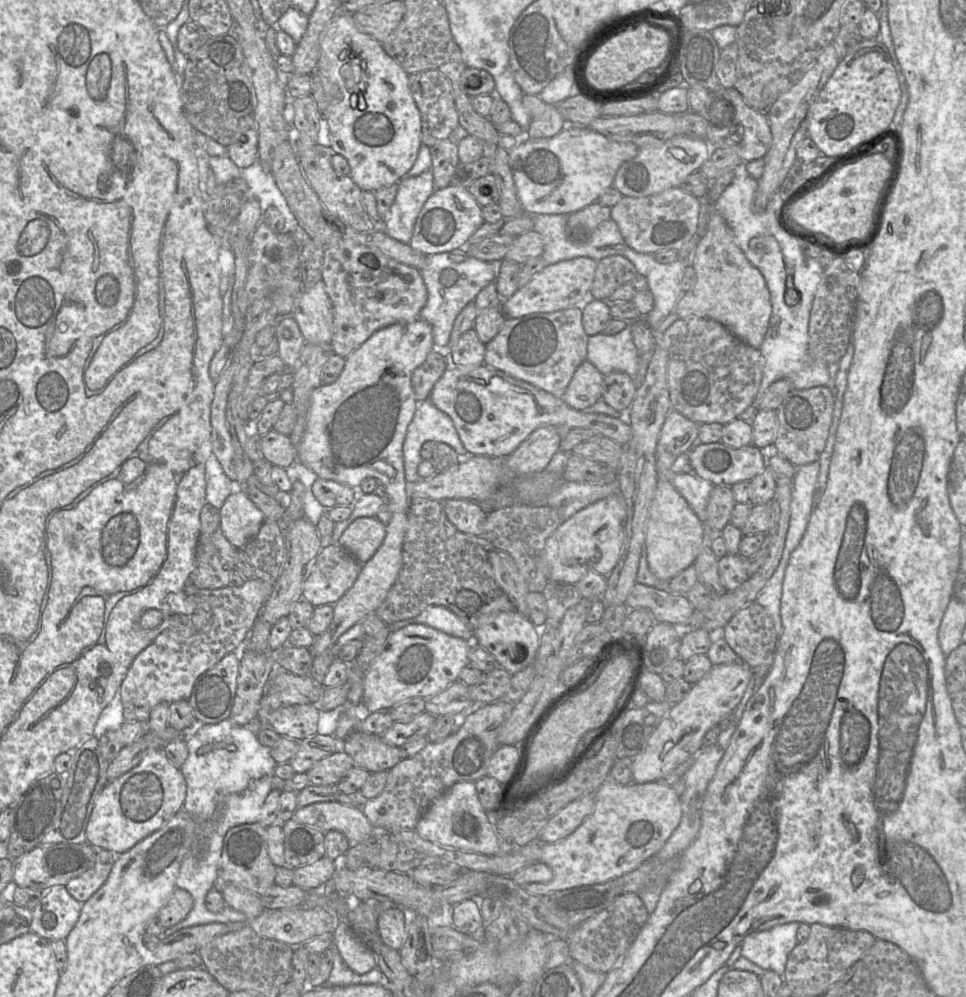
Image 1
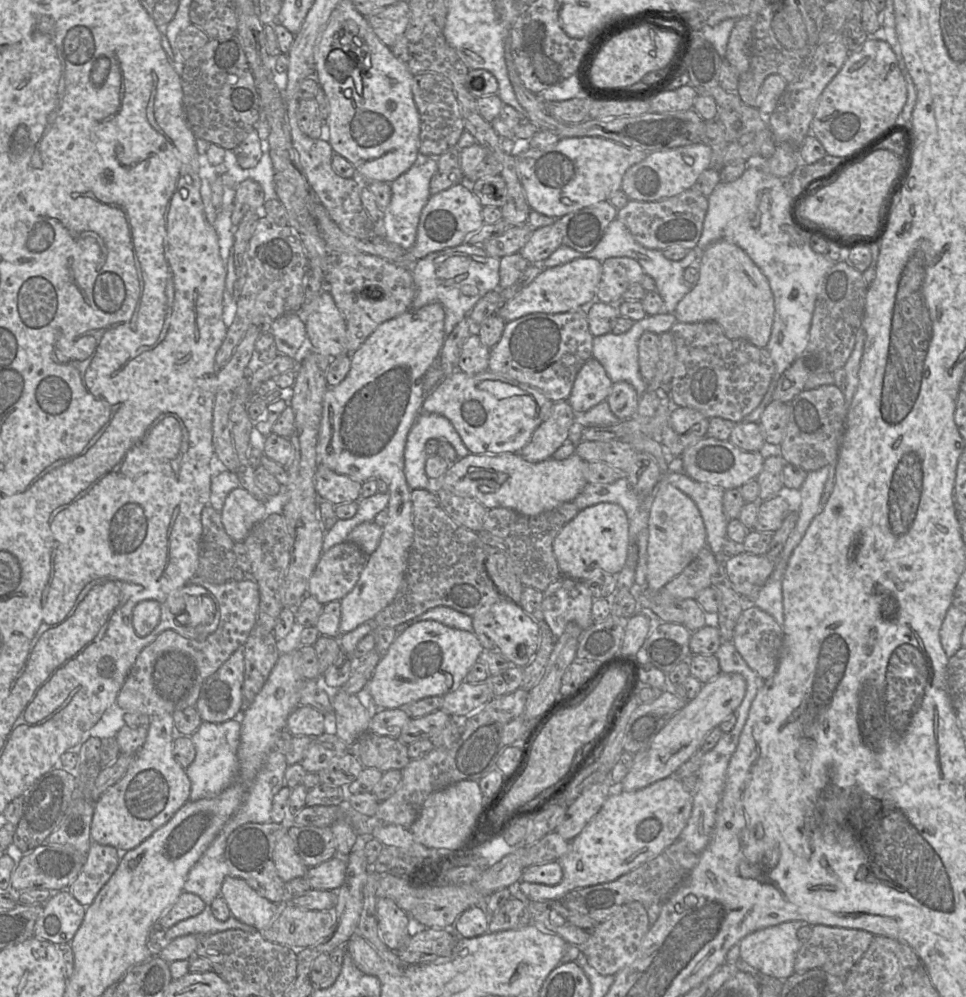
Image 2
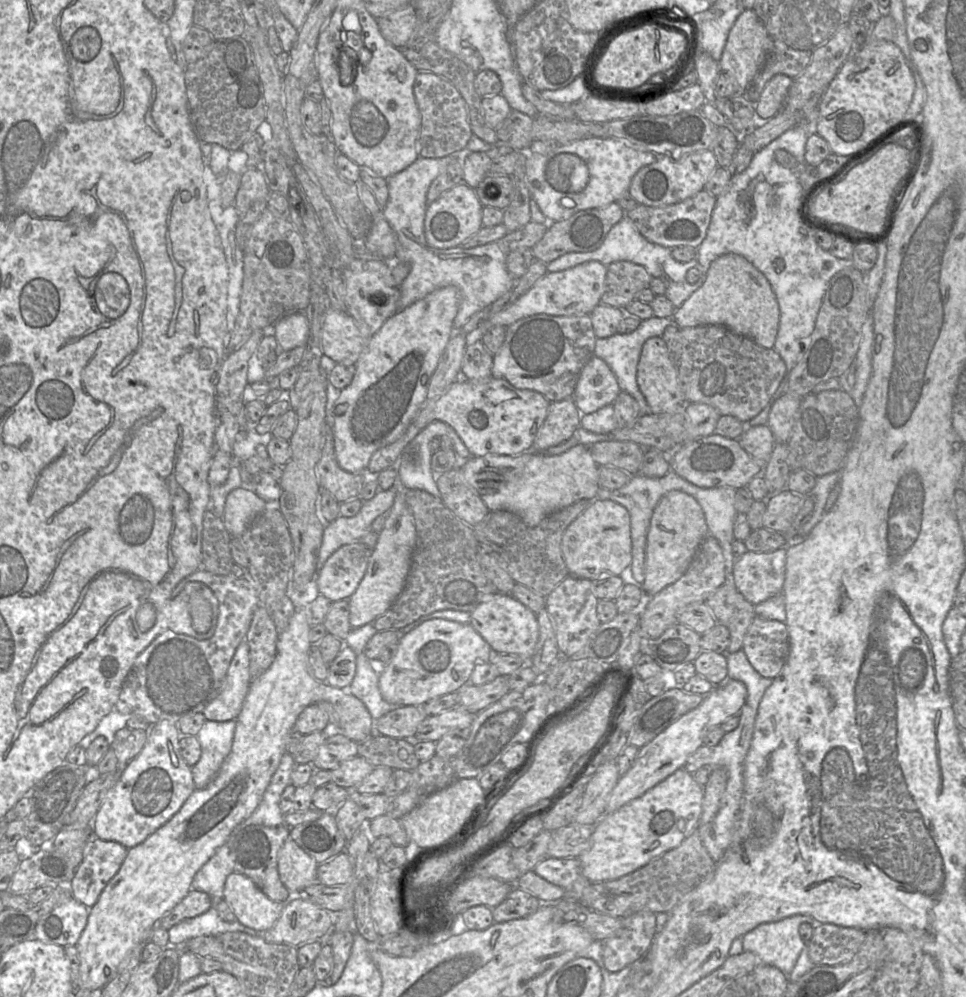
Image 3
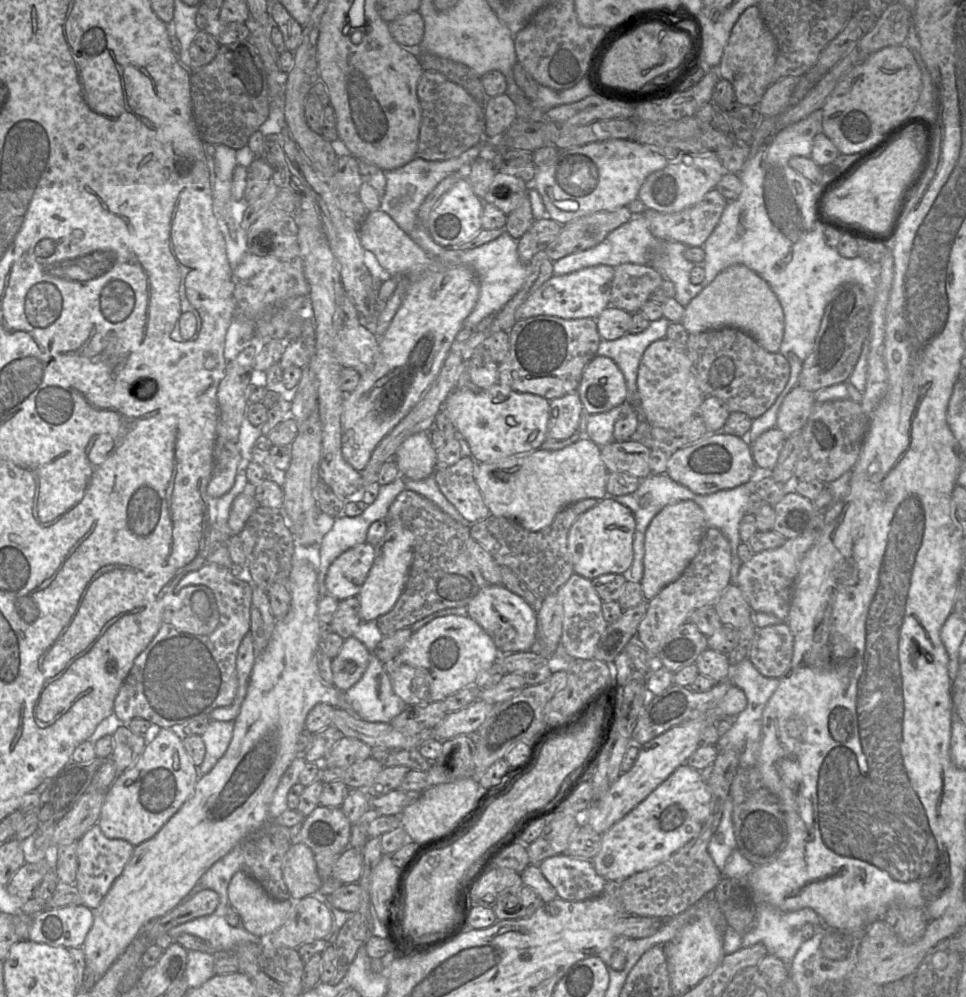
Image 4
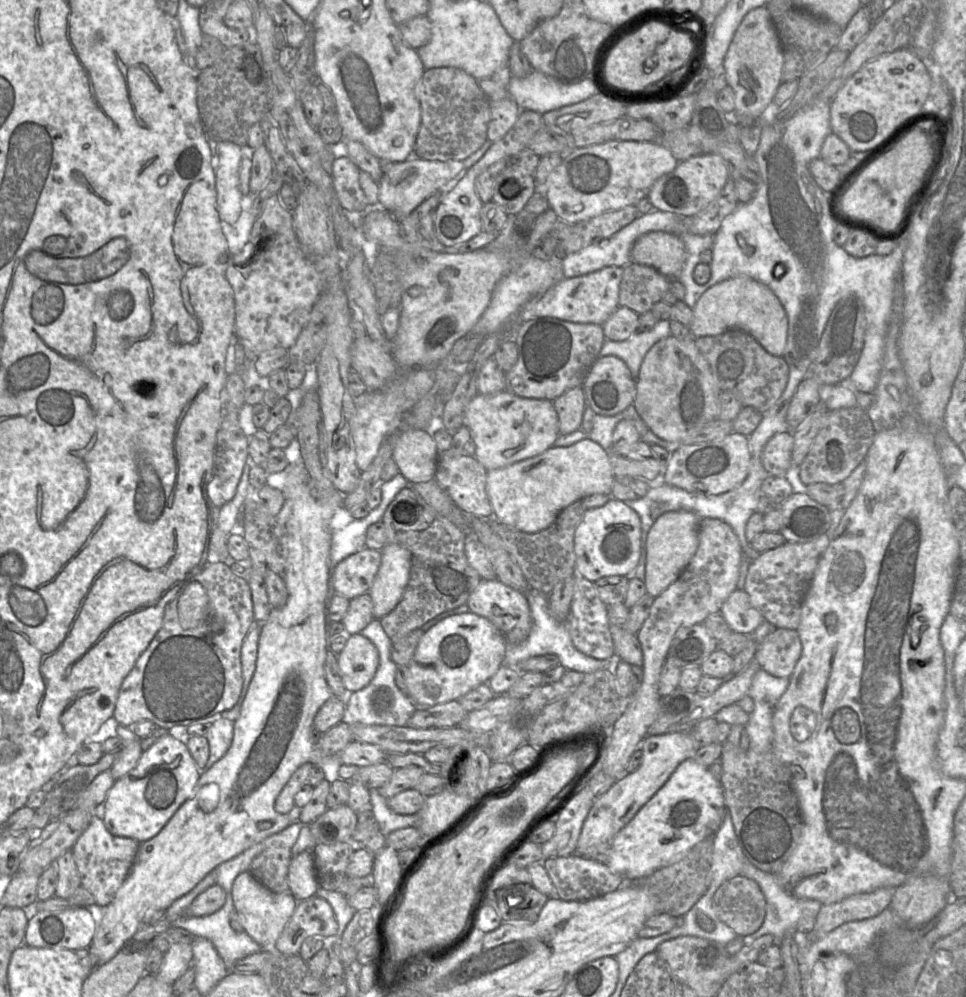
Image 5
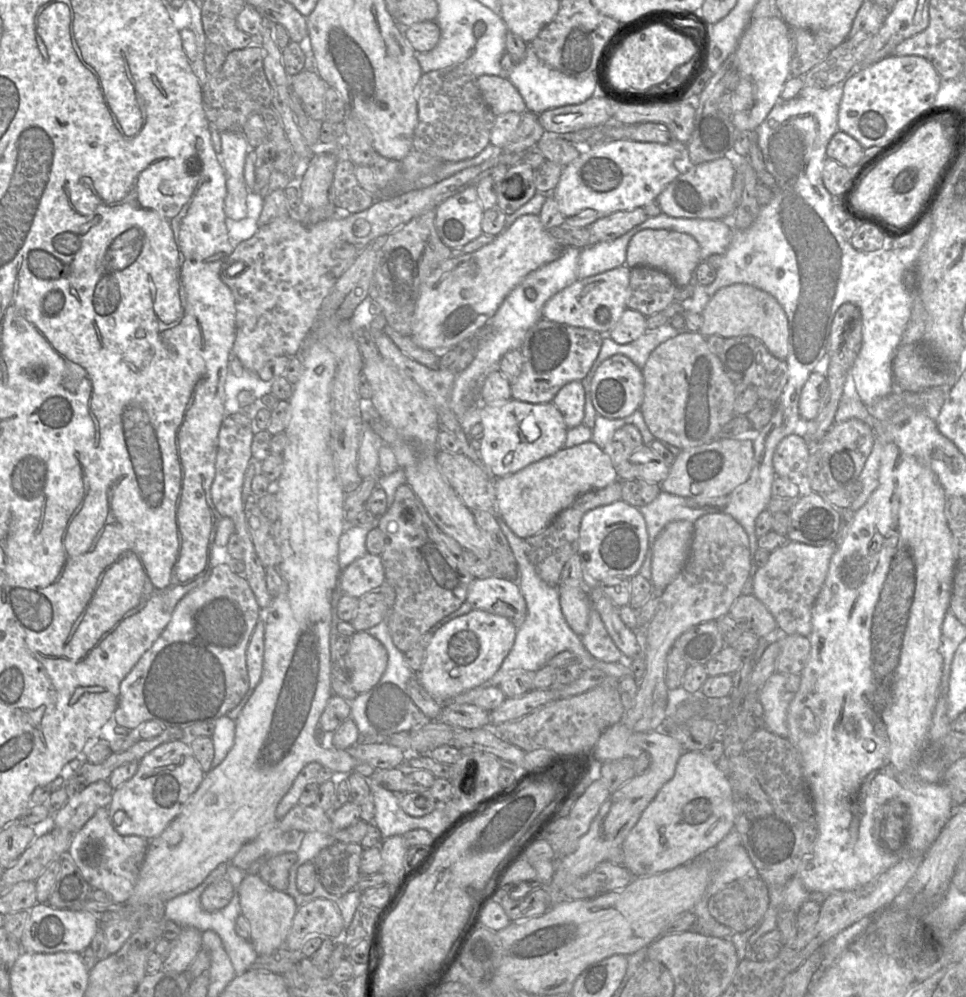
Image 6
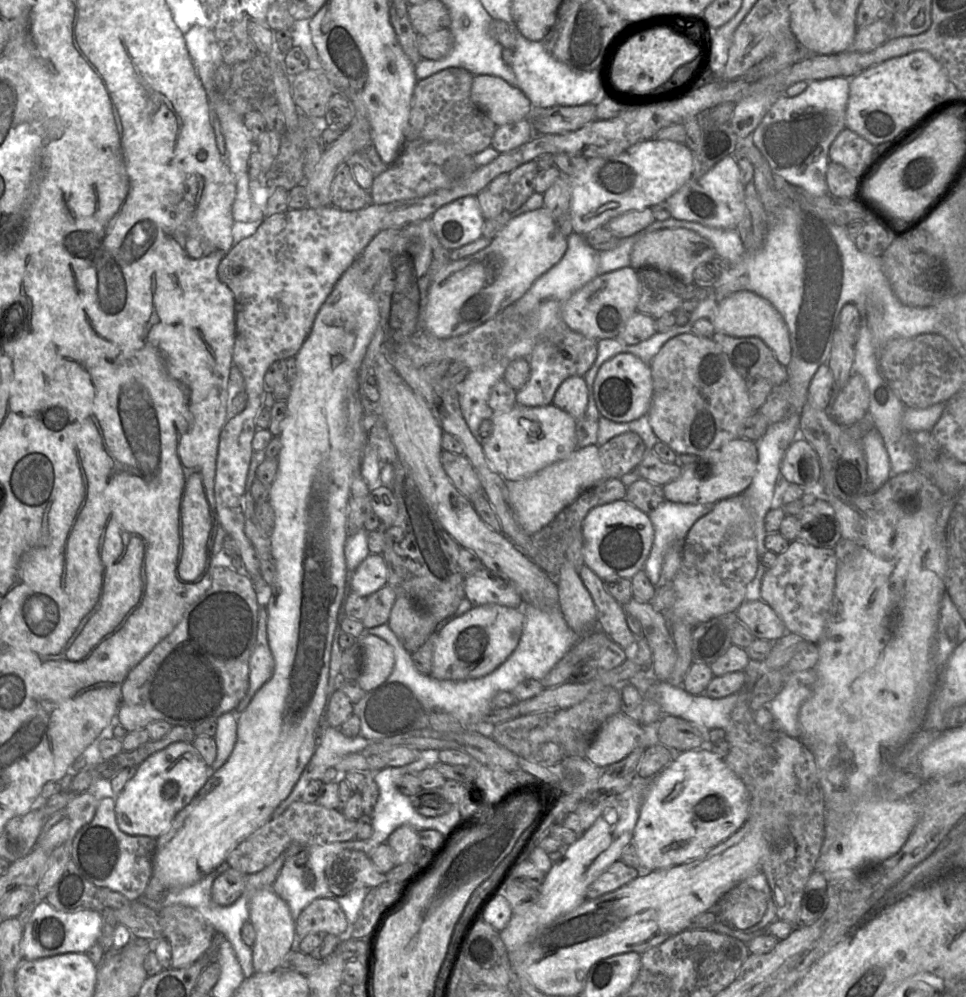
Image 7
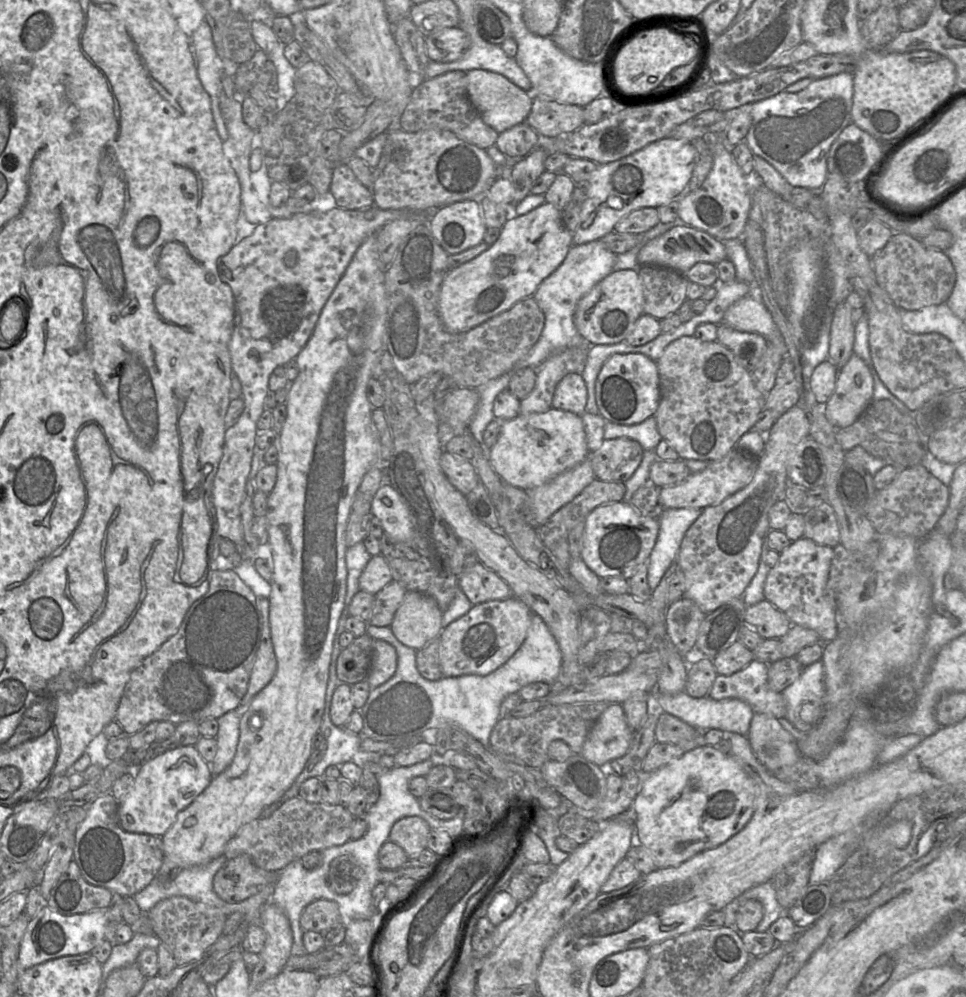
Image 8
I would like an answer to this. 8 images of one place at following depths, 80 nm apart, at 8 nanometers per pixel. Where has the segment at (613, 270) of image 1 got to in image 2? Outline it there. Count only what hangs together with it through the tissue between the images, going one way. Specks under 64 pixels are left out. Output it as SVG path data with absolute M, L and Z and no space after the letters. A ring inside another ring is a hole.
M611 257L602 263L602 275L598 285L596 300L618 304L624 292L633 284L640 283L644 269L630 257Z

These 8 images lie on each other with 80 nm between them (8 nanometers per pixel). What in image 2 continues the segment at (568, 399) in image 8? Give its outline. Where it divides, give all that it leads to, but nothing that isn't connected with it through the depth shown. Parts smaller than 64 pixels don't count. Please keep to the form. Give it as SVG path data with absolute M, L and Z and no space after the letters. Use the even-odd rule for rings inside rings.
M567 401L555 402L546 420L534 431L519 454L532 463L552 458L554 452L567 442L575 417L576 413Z

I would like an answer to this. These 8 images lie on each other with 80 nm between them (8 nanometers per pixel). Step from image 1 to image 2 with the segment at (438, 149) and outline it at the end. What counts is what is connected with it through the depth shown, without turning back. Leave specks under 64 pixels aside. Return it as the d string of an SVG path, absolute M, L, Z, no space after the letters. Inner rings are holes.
M457 146L437 157L438 169L430 181L430 194L435 195L458 183L466 182Z

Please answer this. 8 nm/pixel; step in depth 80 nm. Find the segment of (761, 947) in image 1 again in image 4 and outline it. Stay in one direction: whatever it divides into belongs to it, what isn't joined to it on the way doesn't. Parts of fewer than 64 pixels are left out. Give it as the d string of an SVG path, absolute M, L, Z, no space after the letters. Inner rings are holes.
M767 903L757 904L754 927L742 935L742 946L762 943L768 954L790 964L804 940L800 927L807 922L824 925L811 908L782 911Z

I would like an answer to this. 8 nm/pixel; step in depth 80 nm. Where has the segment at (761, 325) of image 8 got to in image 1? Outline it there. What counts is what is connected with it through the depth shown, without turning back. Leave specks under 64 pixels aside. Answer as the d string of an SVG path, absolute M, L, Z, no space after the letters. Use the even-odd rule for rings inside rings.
M713 208L709 211L706 231L695 249L692 266L696 271L696 282L689 291L682 294L676 304L675 312L679 318L711 318L723 324L747 345L758 349L764 340L772 313L770 293L759 269L746 258L722 215Z

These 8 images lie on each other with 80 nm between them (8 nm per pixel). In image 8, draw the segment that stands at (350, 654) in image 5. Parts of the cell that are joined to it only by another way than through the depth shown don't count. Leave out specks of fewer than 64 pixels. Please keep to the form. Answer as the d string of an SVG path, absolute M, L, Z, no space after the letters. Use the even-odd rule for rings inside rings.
M374 640L372 669L367 682L372 689L391 679L397 669L395 648L383 640Z

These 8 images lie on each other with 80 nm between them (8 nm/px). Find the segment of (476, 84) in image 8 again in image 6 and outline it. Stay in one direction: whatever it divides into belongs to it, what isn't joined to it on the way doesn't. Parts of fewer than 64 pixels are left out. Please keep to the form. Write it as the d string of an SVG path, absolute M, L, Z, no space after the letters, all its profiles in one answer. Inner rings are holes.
M481 75L477 77L477 85L496 116L512 111L520 114L527 111L523 97L509 79Z

